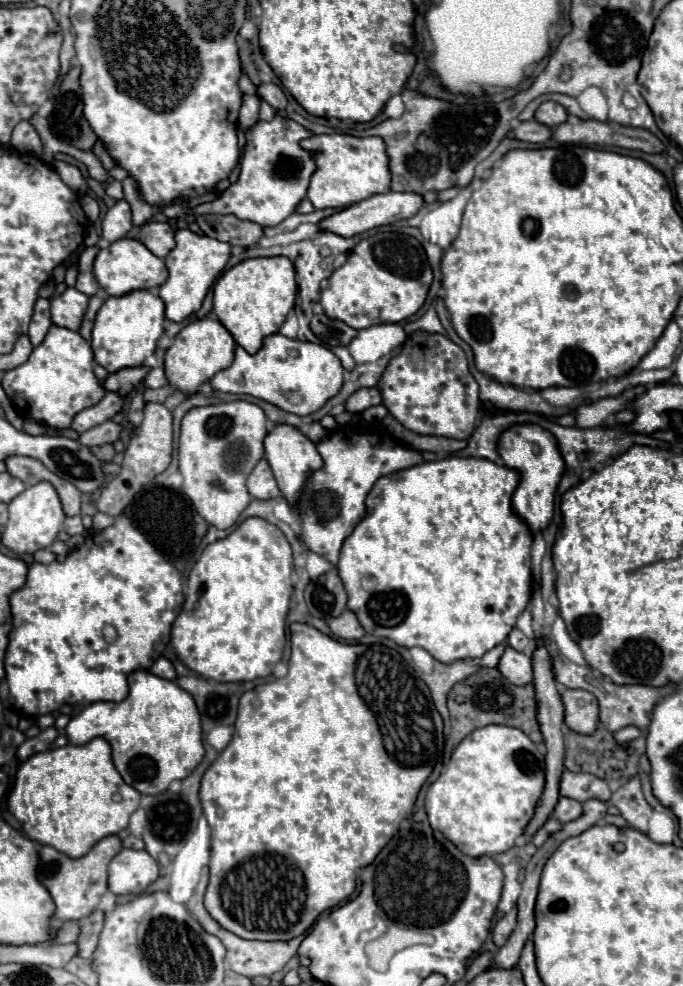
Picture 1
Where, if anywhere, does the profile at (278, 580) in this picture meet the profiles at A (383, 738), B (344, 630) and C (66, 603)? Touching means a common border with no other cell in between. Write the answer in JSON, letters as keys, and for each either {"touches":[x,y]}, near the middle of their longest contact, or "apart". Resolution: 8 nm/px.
{"A":{"touches":[287,636]},"B":"apart","C":{"touches":[178,613]}}

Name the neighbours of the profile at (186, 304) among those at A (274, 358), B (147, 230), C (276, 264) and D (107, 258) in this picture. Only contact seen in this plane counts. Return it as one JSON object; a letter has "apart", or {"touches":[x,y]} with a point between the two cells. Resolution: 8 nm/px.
{"A":"apart","B":{"touches":[174,245]},"C":{"touches":[217,278]},"D":{"touches":[167,273]}}

